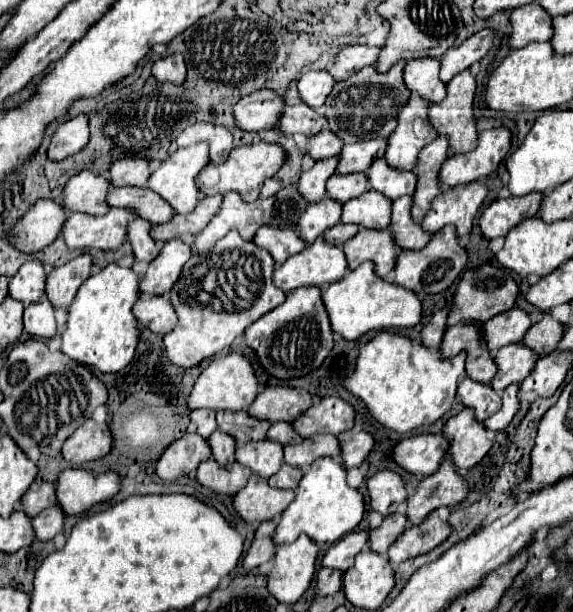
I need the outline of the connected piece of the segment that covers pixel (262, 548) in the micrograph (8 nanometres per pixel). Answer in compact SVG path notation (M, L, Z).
M261 522L259 528L255 530L255 536L253 536L253 542L243 558L243 568L245 570L255 570L259 568L263 562L271 560L273 558L273 542L269 540L269 536L273 534L273 528L275 528L275 522Z

